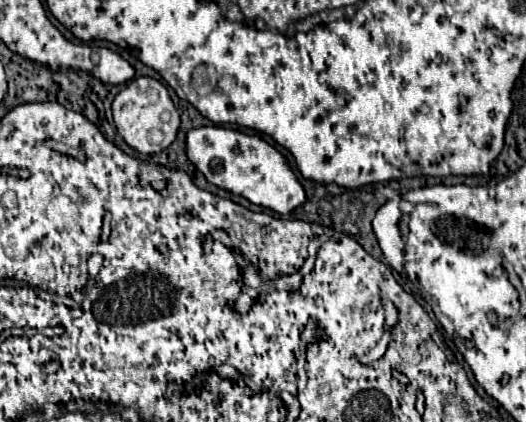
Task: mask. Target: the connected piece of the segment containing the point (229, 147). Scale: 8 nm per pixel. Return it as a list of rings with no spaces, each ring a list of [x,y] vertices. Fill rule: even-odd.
[[[217,125],[197,127],[187,133],[187,157],[209,183],[275,213],[291,213],[305,203],[305,191],[283,155],[257,135],[245,135],[237,129]]]

